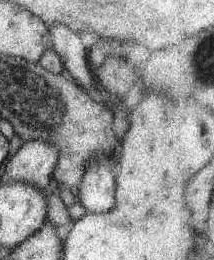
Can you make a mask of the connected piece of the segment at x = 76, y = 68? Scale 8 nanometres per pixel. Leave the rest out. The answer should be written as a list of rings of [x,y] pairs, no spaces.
[[[64,25],[49,26],[51,49],[60,57],[64,70],[80,85],[88,89],[95,83],[86,64],[88,50],[84,48],[77,32]]]

